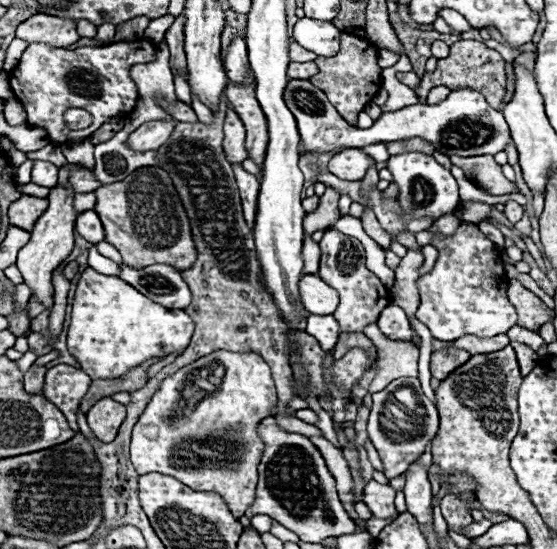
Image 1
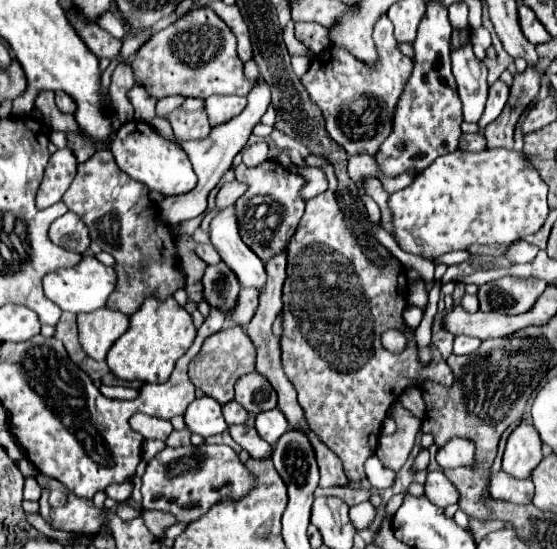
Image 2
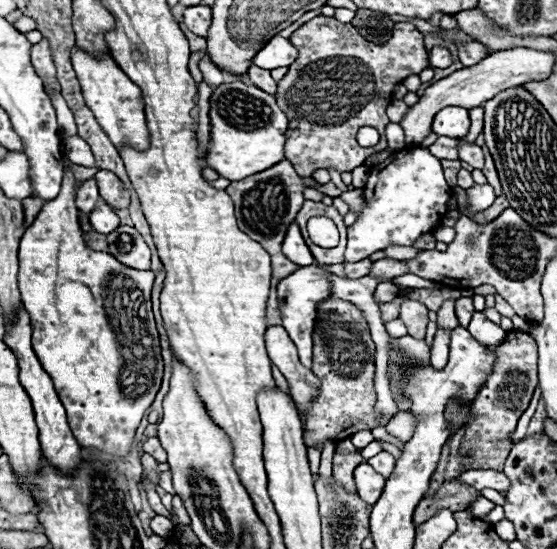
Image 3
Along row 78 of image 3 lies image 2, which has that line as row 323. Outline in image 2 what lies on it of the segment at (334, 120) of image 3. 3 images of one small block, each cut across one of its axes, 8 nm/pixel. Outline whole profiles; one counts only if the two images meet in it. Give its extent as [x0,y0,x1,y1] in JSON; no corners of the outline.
[282,190,454,482]

